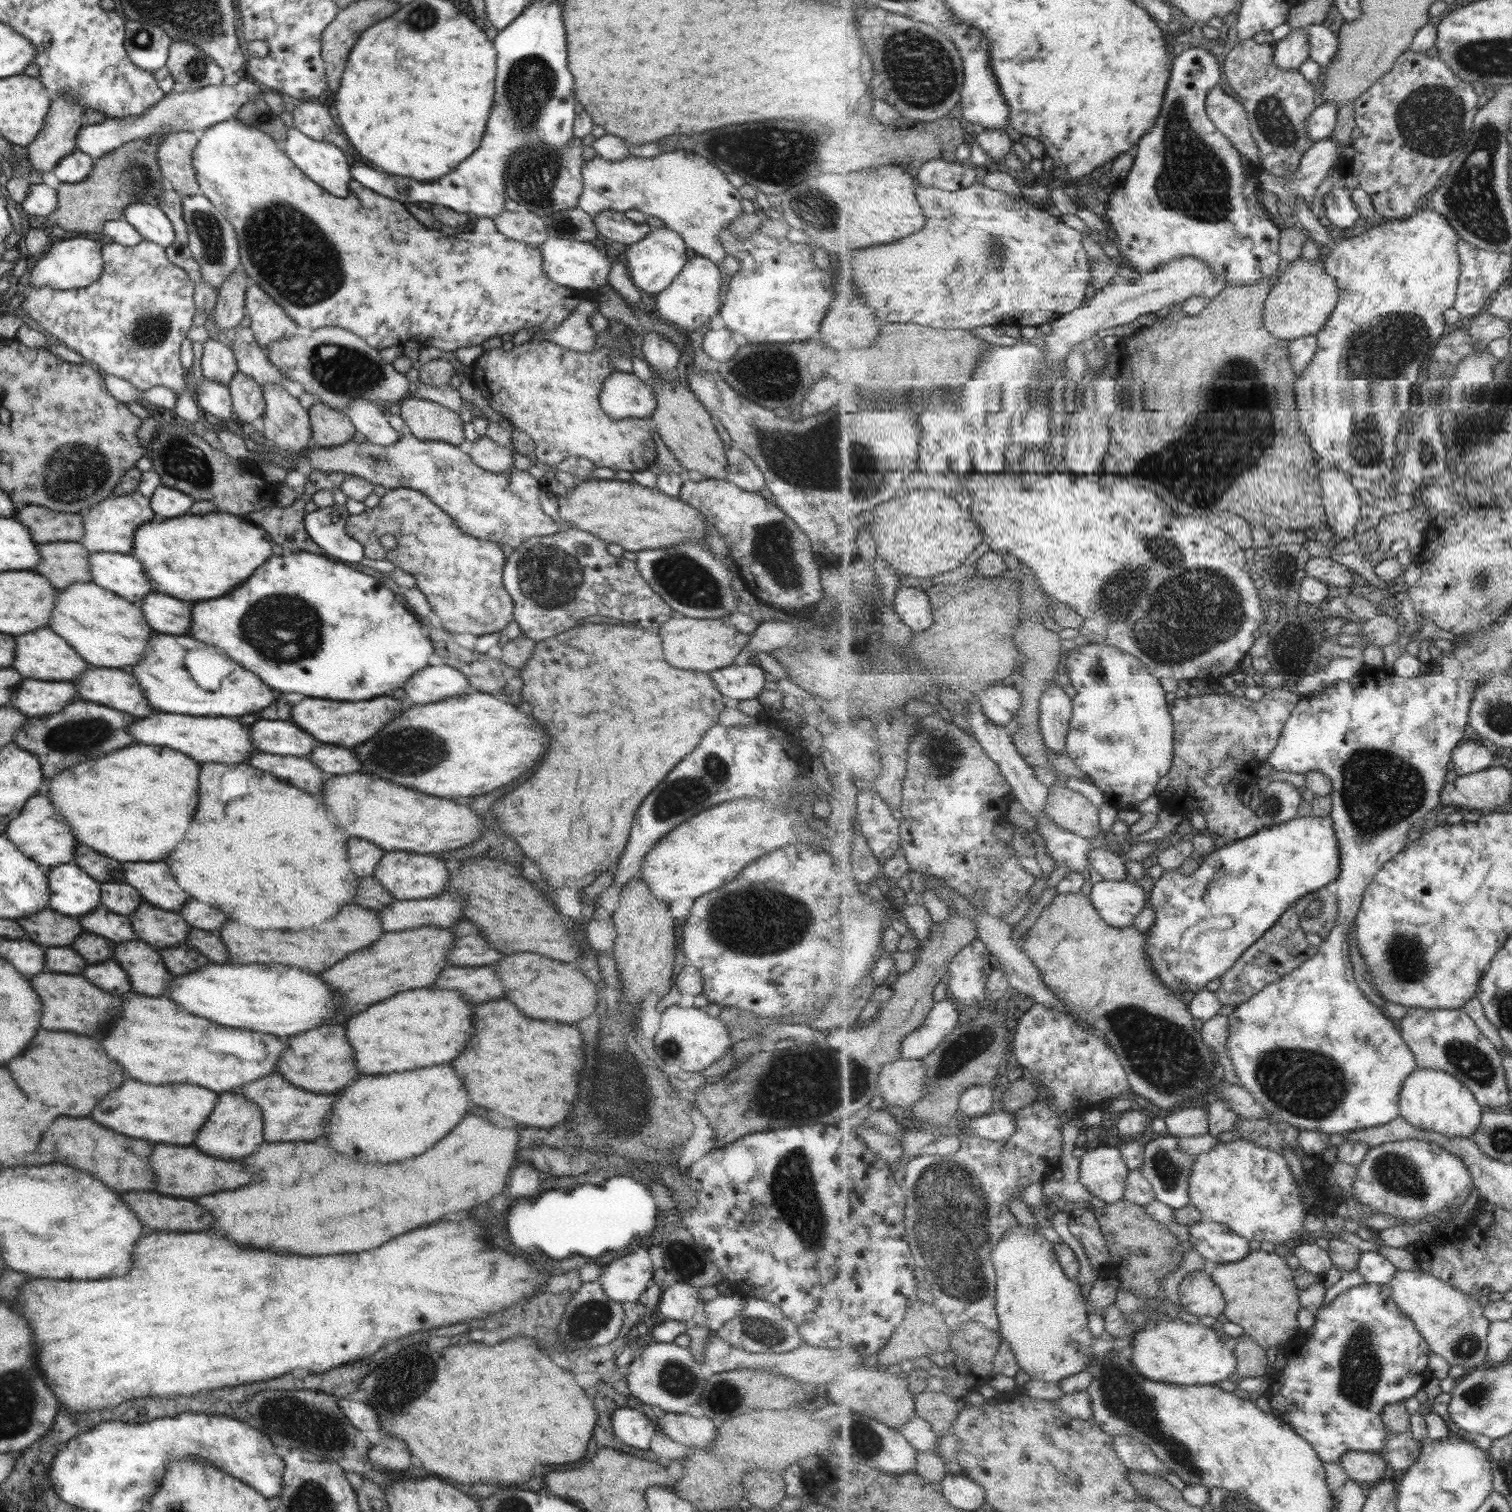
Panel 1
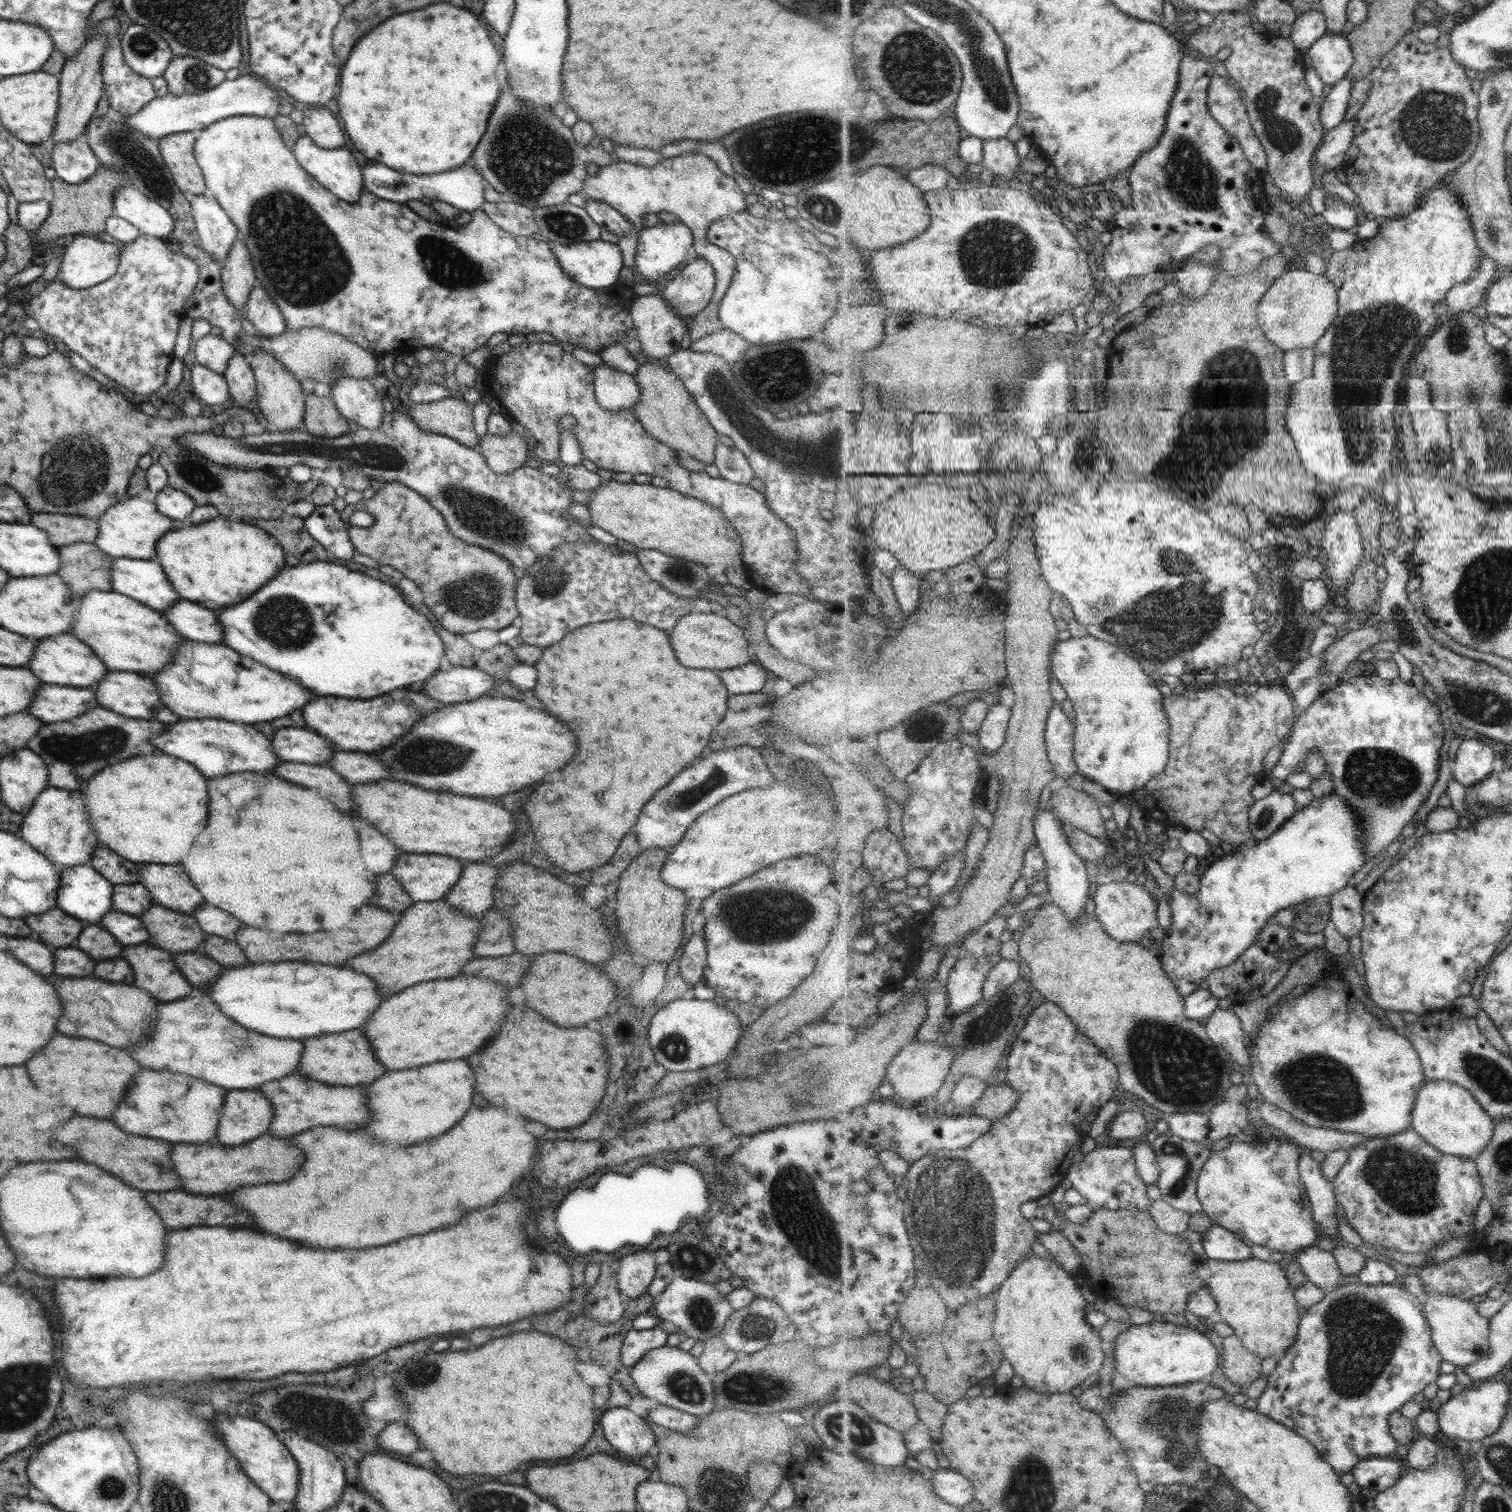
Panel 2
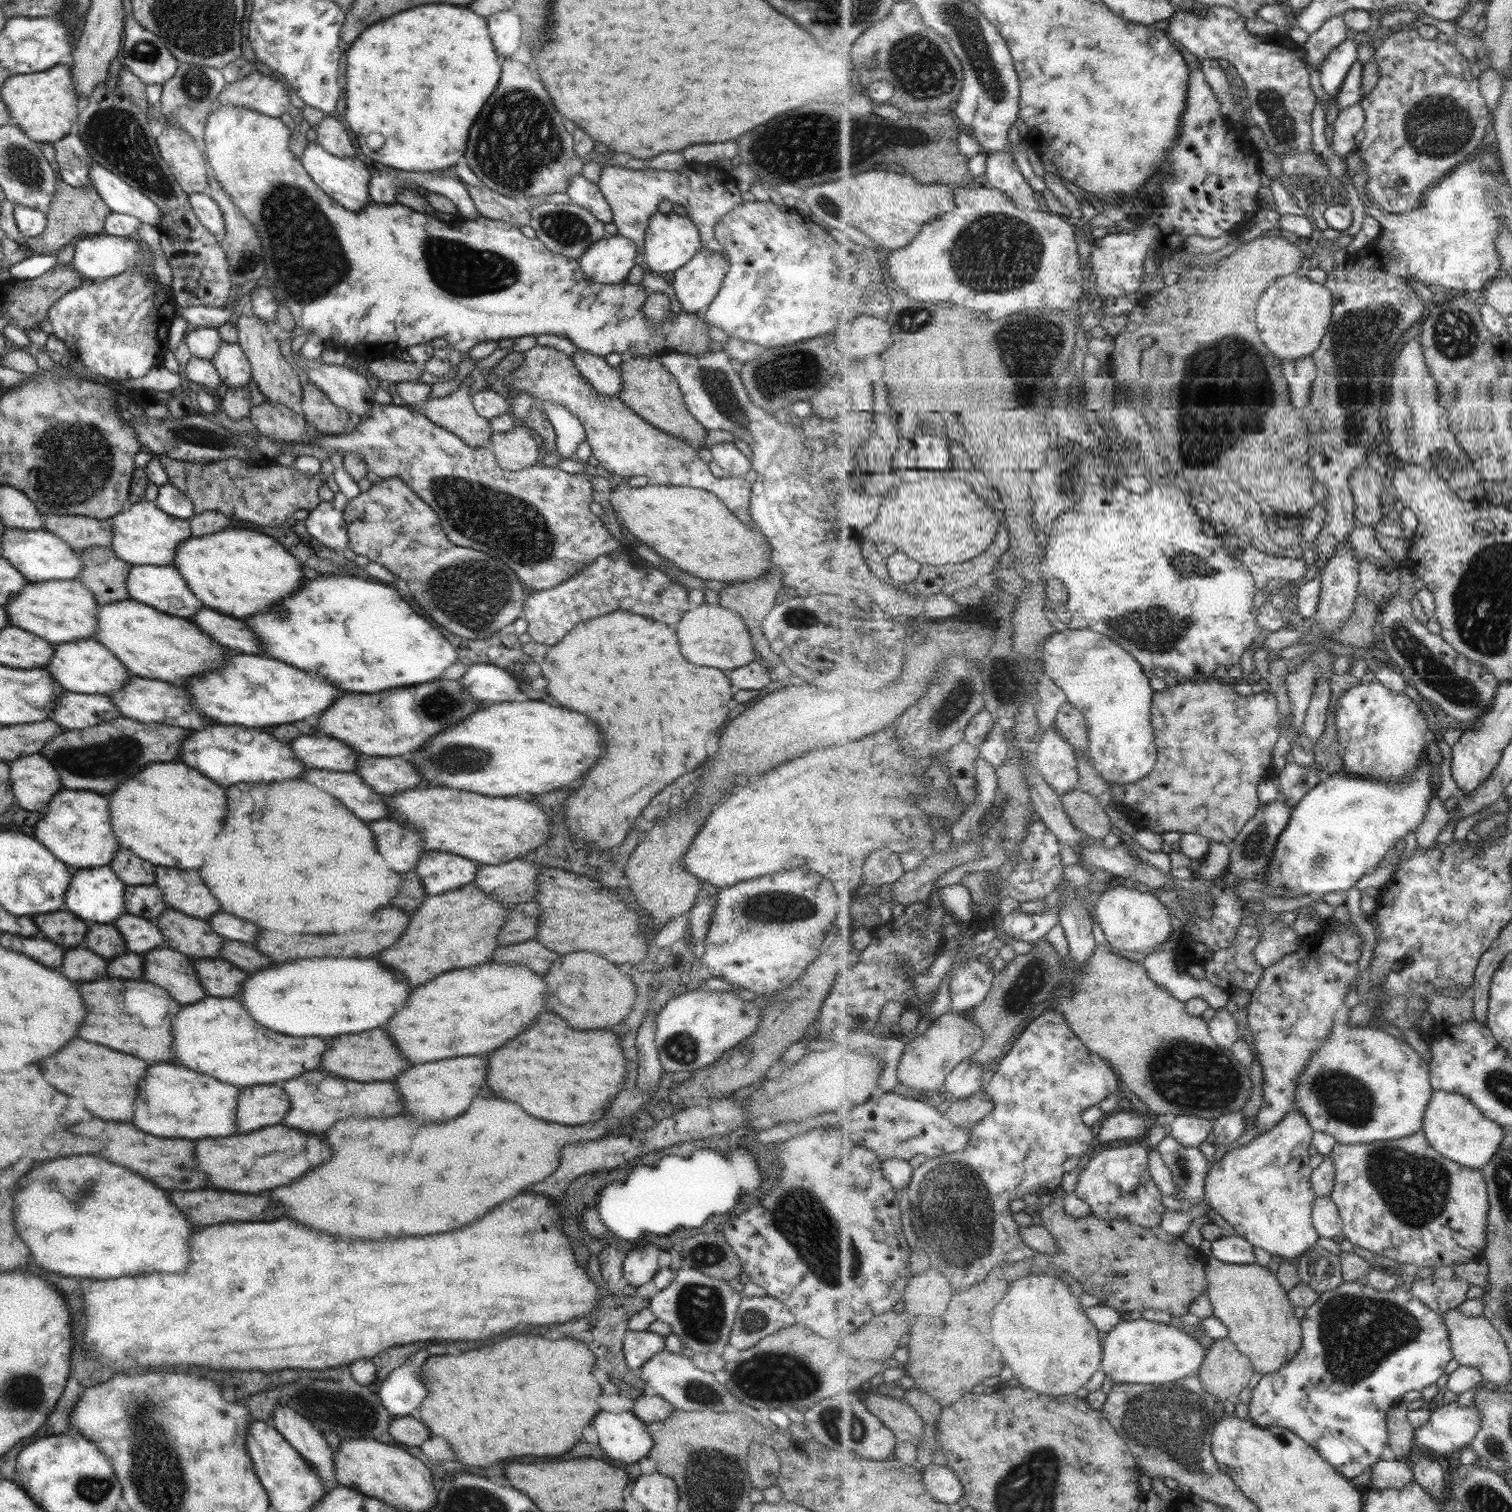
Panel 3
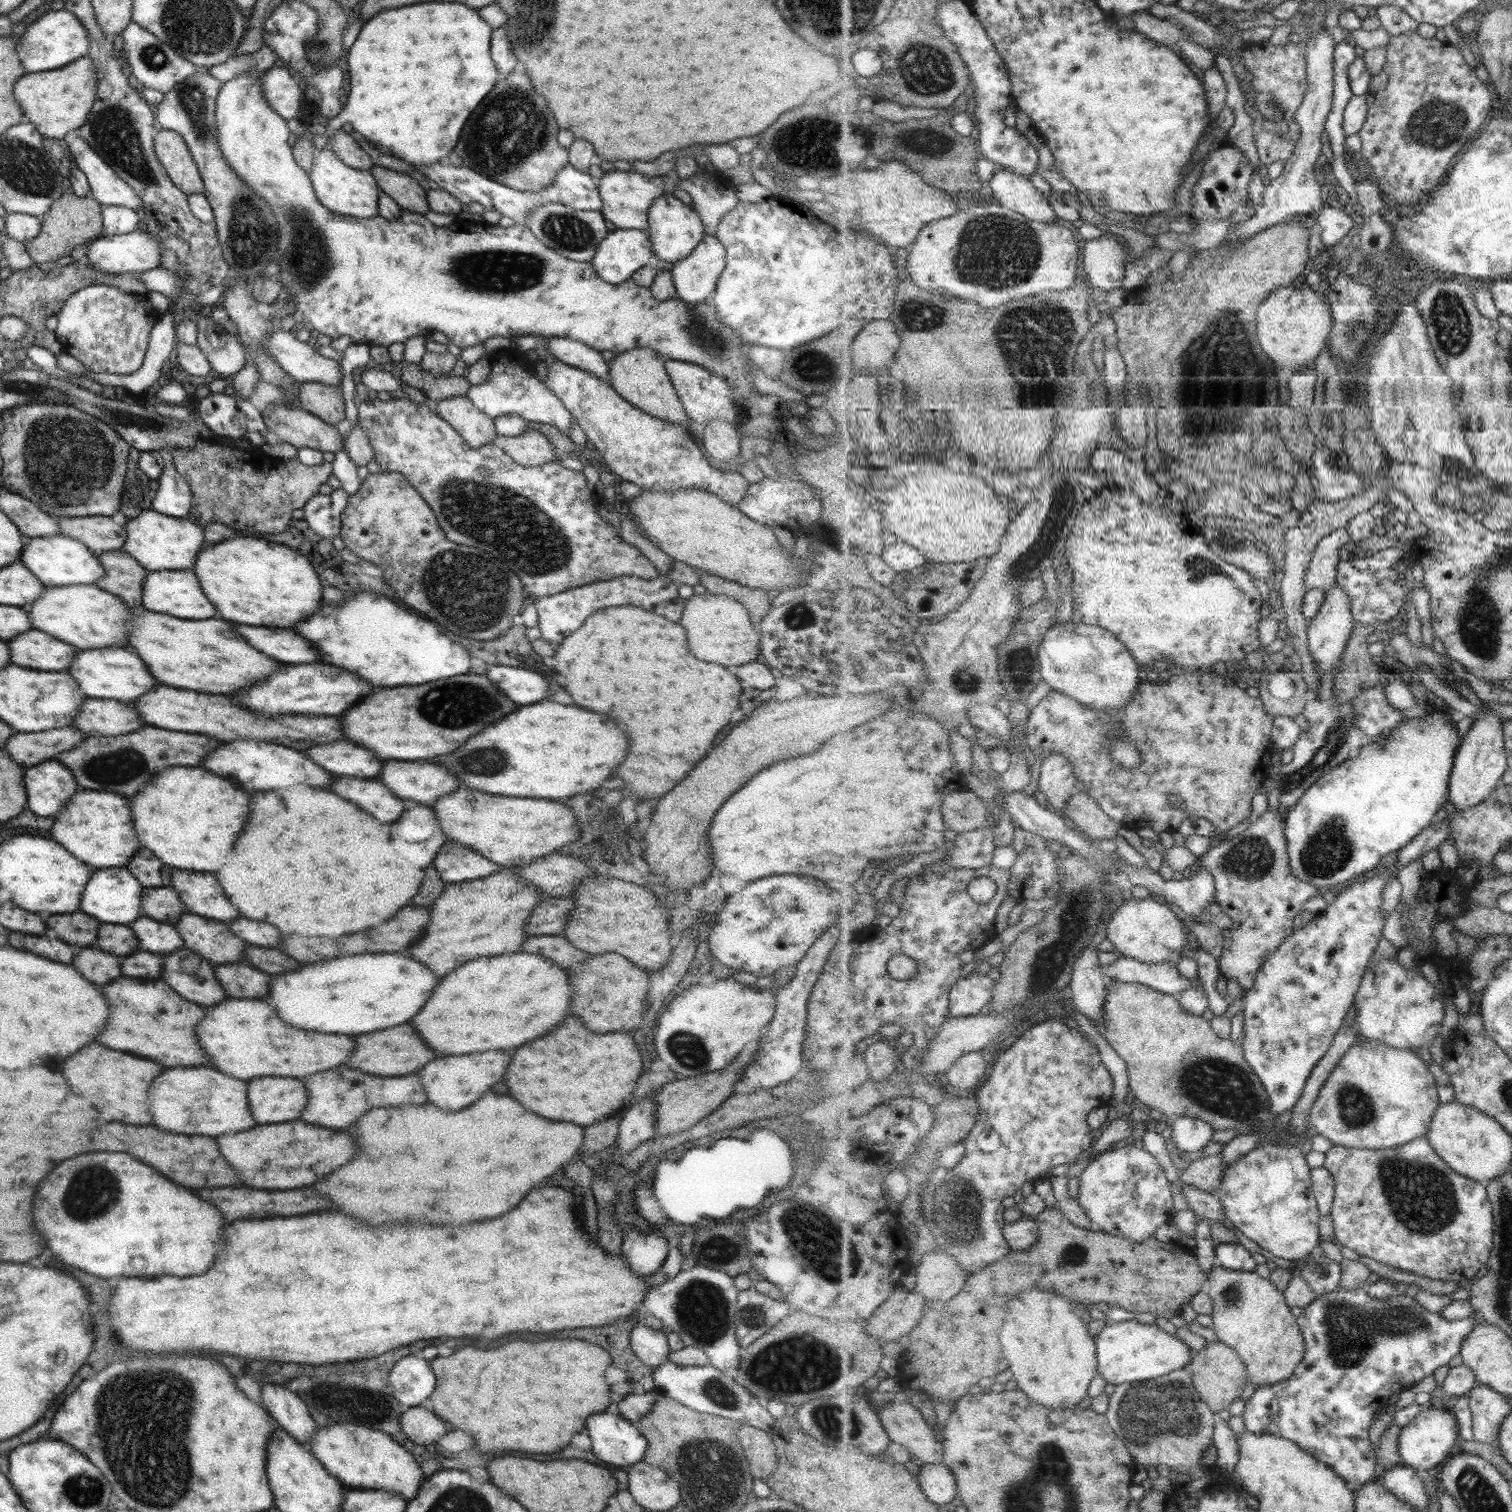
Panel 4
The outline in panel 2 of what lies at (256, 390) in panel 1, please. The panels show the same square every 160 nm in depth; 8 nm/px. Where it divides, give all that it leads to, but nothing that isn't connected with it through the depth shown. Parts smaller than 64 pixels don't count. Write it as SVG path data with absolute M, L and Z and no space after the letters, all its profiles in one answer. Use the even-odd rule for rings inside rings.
M233 353L221 374L226 380L229 398L240 408L245 408L256 396L254 376L247 361L247 357Z

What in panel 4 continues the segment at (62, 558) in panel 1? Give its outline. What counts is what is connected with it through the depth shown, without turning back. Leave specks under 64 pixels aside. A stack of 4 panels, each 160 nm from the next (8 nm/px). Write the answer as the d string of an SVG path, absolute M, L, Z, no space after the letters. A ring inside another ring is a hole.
M110 551L97 556L103 566L103 578L95 583L97 588L114 594L124 605L140 608L142 602L141 585L148 570L123 551Z

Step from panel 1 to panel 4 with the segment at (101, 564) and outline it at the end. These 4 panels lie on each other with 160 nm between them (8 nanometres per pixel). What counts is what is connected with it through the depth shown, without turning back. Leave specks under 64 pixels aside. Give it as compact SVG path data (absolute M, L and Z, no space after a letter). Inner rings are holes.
M193 570L148 571L146 577L143 578L141 592L142 602L140 608L149 612L166 614L181 620L205 620L205 618L213 618L218 614L207 598L203 596L203 592L199 590L199 582L197 582Z

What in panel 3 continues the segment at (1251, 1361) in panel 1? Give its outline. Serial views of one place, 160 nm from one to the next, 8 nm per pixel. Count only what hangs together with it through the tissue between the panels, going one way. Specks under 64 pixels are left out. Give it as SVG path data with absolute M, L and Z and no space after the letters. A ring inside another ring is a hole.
M1229 1338L1207 1343L1207 1356L1198 1376L1207 1392L1216 1394L1217 1401L1235 1400L1249 1386L1256 1369Z

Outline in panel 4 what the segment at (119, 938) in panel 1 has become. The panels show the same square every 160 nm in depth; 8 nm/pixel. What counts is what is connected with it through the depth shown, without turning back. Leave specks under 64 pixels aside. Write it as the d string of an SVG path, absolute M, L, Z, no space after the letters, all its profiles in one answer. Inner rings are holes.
M145 916L127 924L136 934L139 950L158 956L175 952L183 947L181 935L173 925L163 924Z

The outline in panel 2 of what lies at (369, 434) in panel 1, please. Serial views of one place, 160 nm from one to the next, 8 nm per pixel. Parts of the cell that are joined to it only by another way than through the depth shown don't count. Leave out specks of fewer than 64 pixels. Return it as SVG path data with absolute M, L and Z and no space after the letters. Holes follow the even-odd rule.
M340 376L331 384L329 397L339 414L348 422L355 422L359 427L376 429L381 422L382 398L369 379L354 379Z

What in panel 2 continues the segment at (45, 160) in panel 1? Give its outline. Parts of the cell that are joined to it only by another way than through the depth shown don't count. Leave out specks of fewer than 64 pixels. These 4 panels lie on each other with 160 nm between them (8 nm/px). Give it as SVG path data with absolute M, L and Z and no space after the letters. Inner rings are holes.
M95 33L83 46L79 52L65 60L61 68L61 76L58 80L59 99L57 100L57 115L55 115L55 126L50 143L72 141L83 134L86 124L95 114L97 102L104 94L103 78L99 70L99 61L105 51L105 34Z

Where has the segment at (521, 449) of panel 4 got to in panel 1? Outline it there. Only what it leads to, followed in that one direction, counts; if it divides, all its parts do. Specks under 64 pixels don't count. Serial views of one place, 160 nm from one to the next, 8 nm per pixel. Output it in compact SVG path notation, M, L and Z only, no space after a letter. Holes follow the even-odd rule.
M486 436L474 440L472 443L467 454L479 468L493 474L499 474L513 466L513 448L496 445Z

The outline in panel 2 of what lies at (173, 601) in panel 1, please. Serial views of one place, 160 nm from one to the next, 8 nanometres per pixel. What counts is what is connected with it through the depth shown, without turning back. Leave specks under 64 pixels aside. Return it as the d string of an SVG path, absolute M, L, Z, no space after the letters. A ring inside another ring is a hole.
M180 598L161 614L183 639L222 644L224 632L215 611Z

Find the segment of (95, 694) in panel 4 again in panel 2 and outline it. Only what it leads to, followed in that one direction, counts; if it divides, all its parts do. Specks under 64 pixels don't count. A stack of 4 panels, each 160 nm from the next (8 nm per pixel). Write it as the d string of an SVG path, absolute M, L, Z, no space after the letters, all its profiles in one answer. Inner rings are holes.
M71 633L59 634L59 636L51 636L51 638L43 638L39 640L39 644L35 646L35 656L29 662L29 670L31 674L35 674L41 682L45 684L55 684L55 686L71 686L71 688L89 688L95 686L97 682L103 680L103 676L107 674L103 662L91 652L87 650L88 646L83 642L79 642Z

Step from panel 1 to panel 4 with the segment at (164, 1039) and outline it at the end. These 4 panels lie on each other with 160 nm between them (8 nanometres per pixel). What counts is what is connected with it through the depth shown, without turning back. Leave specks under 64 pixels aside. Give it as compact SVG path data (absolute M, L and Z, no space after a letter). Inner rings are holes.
M226 999L211 1008L195 1029L198 1043L209 1060L208 1066L239 1080L255 1076L307 1076L345 1064L355 1040L343 1034L321 1034L299 1030L273 1014L262 999Z

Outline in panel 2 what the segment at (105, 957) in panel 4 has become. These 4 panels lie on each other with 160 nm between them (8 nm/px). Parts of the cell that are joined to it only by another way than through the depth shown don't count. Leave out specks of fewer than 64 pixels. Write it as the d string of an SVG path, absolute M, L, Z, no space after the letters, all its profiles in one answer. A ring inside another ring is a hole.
M74 946L52 950L55 952L55 974L77 978L93 976L96 962L89 955Z

